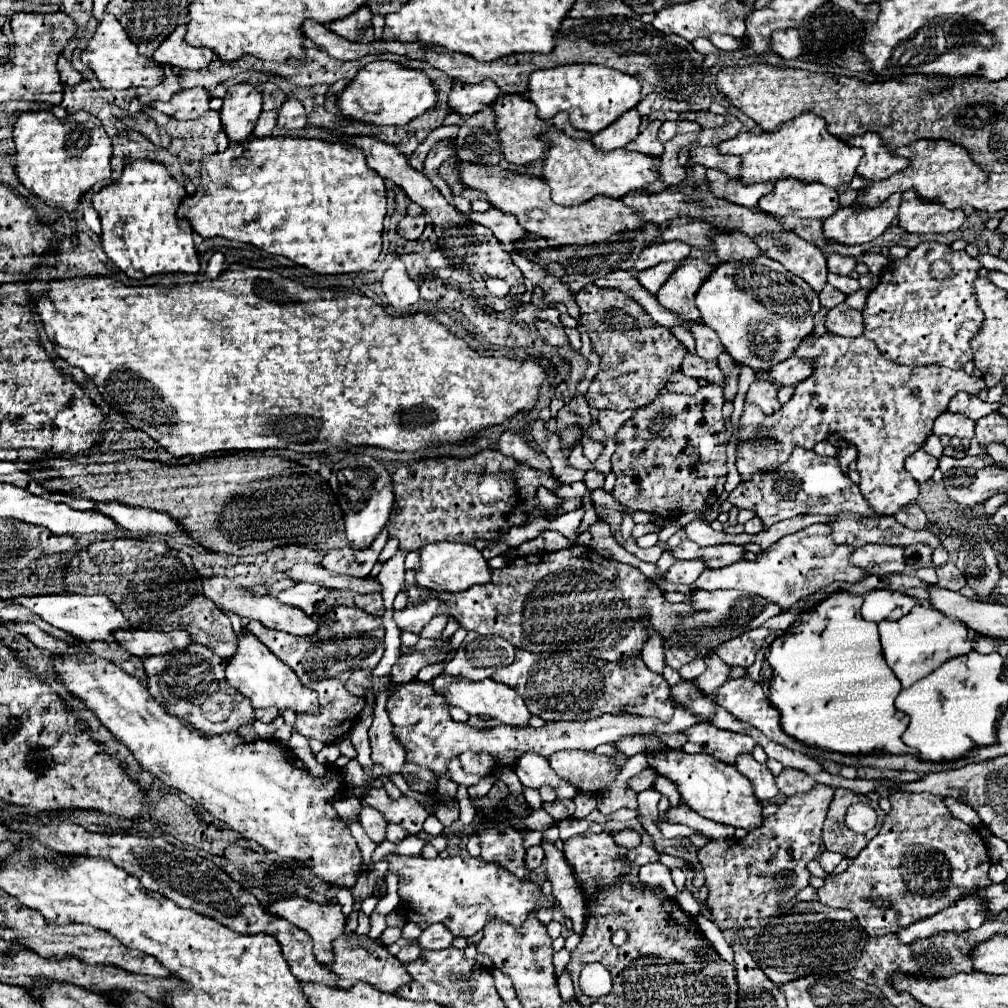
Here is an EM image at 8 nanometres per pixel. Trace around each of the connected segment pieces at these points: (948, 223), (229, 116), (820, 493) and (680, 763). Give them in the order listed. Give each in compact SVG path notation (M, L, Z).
M913 190L903 192L903 202L899 208L899 226L907 232L951 232L959 230L965 216L963 210L947 210L941 202L923 200Z
M233 84L223 98L221 122L231 142L243 142L261 114L263 94L253 84Z
M797 446L789 460L783 462L779 468L773 472L757 472L753 474L751 480L741 482L727 498L731 504L737 508L747 508L755 512L761 522L763 530L769 526L801 516L801 514L827 514L833 516L835 512L847 510L847 512L857 512L861 516L879 516L871 504L865 500L865 496L859 490L859 484L855 484L841 468L837 458L829 456L819 456L813 450L805 450Z
M665 748L655 758L651 758L649 766L655 768L655 772L659 772L661 776L677 782L681 800L699 816L745 830L755 830L763 824L763 806L753 792L753 784L741 772L737 772L735 766L719 764L707 754L687 754L671 748Z

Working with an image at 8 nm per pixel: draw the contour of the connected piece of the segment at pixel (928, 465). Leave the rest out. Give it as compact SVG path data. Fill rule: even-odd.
M917 450L915 454L911 454L905 460L905 468L917 482L925 482L933 476L933 472L937 468L937 458L927 454L925 450Z

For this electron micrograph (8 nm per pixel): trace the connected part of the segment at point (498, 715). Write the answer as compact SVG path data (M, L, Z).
M443 674L437 676L431 684L433 684L435 692L443 692L443 696L447 696L449 706L459 706L467 714L489 716L489 718L499 720L501 724L509 724L509 726L517 726L517 728L529 726L531 712L527 710L523 698L513 688L509 688L507 684L499 684L491 678L485 678L481 682L467 682L463 678L451 678L451 676L443 676Z

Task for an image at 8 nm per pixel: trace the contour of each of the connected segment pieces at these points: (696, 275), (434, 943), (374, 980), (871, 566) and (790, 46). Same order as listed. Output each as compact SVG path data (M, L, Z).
M685 258L659 288L659 304L671 312L677 312L683 320L699 320L699 310L695 308L695 292L699 290L699 284L703 284L711 268L713 266L703 260Z
M435 924L419 936L419 946L421 948L447 948L451 946L455 936L451 936L451 930L445 930L443 924Z
M355 932L347 936L339 936L339 940L335 940L335 964L329 964L327 968L339 976L339 988L345 988L345 990L351 988L357 980L363 980L363 982L375 984L375 988L383 992L395 994L401 986L411 982L411 976L405 970L405 964L395 956L391 956L379 940L373 940L369 936L359 936Z
M867 544L855 548L851 552L851 564L863 568L869 574L885 576L893 572L903 572L905 558L901 546L881 546L881 544Z
M789 28L789 30L779 30L771 36L771 50L775 54L779 54L781 58L795 58L803 52L803 46L801 46L801 38L799 38L799 32L795 28Z

